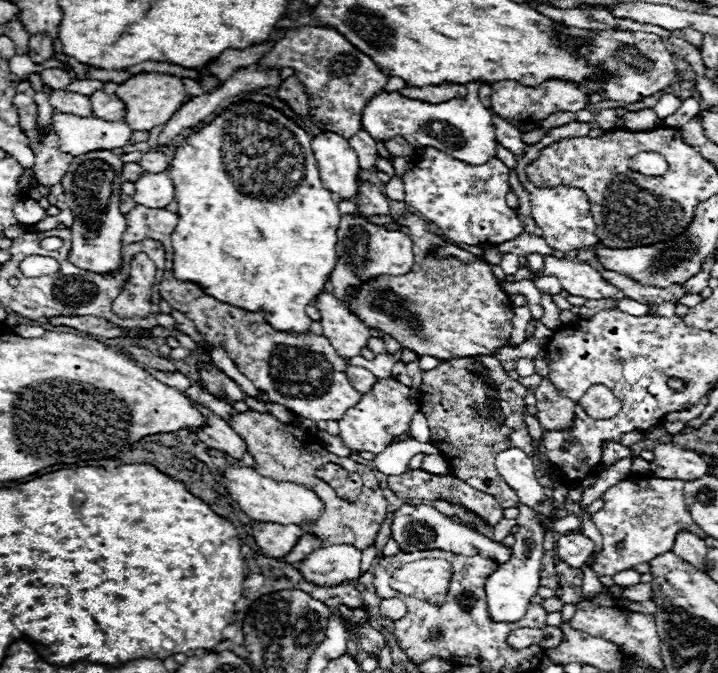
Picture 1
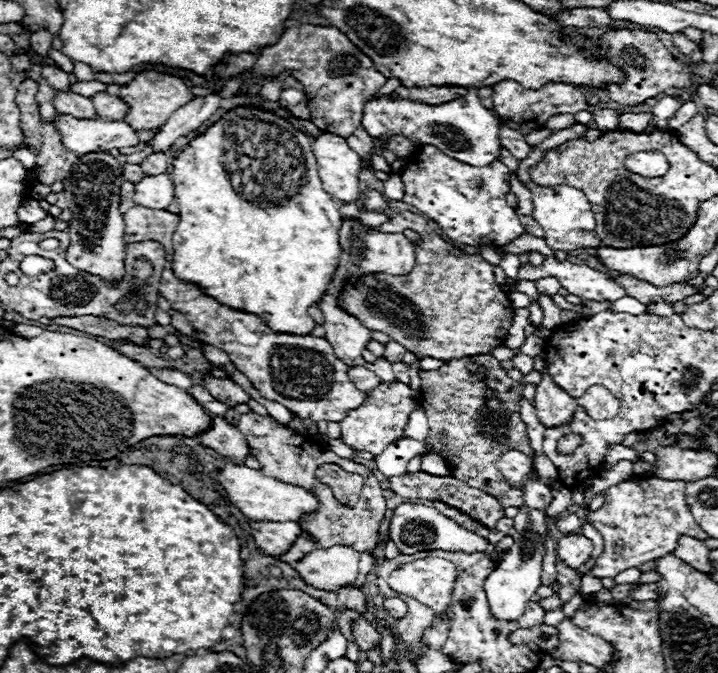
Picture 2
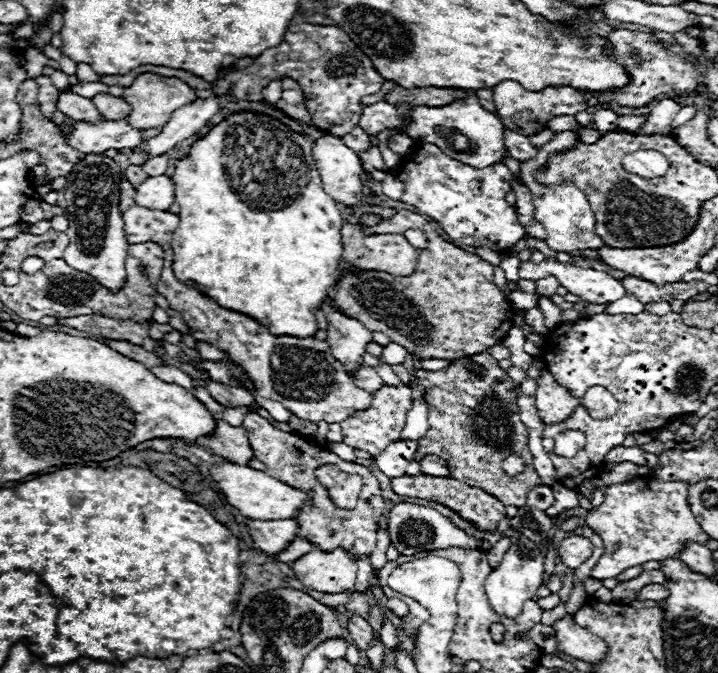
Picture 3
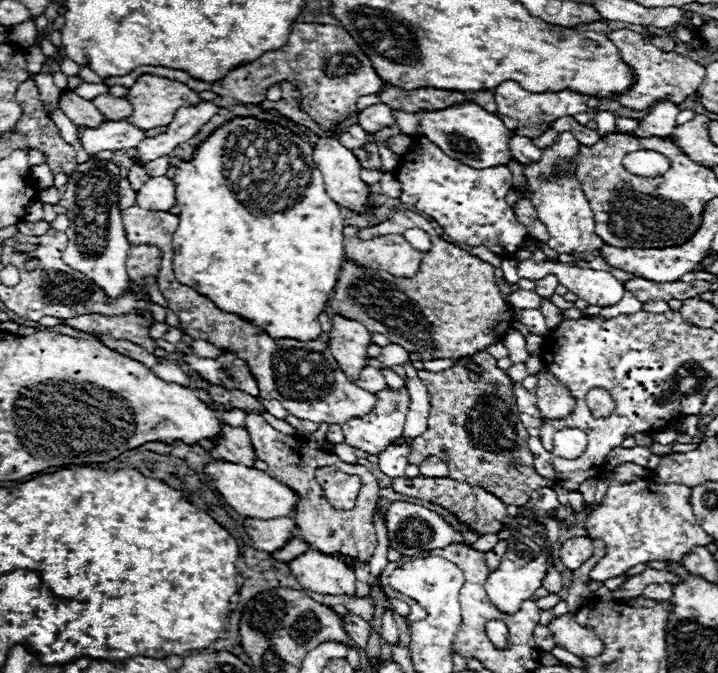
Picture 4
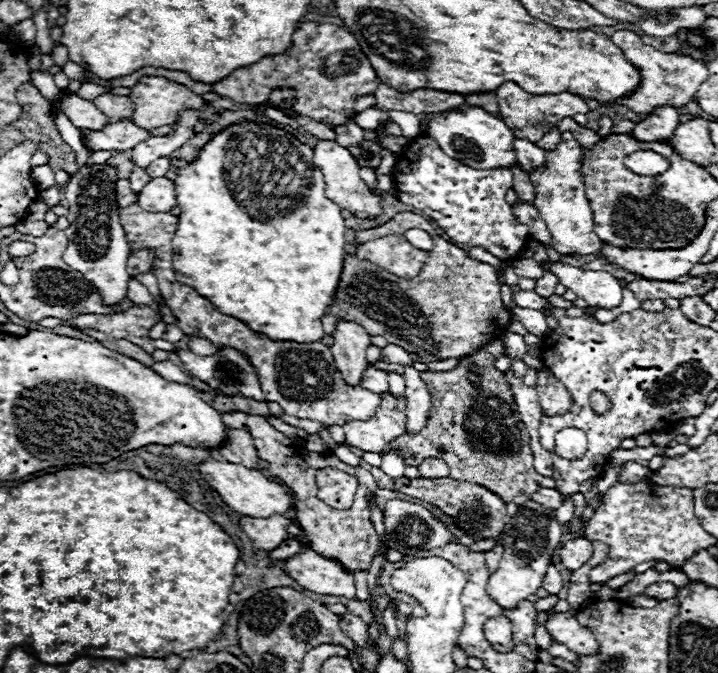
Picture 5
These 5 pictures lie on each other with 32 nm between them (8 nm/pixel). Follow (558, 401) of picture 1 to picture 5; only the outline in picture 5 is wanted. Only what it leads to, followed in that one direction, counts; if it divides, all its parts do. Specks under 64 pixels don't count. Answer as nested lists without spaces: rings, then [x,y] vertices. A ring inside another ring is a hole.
[[[548,370],[538,372],[536,392],[538,392],[540,406],[548,416],[566,414],[572,406],[572,398],[566,392],[564,384],[560,384],[560,380],[556,380],[556,376],[552,376]]]

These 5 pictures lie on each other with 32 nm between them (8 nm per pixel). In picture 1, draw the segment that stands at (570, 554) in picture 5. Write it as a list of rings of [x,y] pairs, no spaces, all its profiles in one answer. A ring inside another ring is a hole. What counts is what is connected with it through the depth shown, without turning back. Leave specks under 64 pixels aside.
[[[572,532],[572,534],[564,534],[558,542],[556,542],[556,554],[562,562],[566,562],[572,568],[580,568],[582,566],[582,534],[580,532]]]

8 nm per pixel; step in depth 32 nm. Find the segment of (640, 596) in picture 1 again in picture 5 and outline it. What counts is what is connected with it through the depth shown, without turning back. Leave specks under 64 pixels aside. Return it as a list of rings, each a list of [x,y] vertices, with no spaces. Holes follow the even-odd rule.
[[[656,582],[656,584],[650,584],[644,592],[652,598],[658,598],[658,600],[670,600],[670,598],[676,596],[678,588],[670,582]]]

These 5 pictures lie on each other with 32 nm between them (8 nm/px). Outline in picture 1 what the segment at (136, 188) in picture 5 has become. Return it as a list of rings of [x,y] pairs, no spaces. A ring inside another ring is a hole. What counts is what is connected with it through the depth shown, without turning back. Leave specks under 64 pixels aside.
[[[128,162],[128,164],[124,164],[124,168],[122,168],[122,178],[124,178],[124,180],[132,180],[132,182],[136,182],[136,180],[140,178],[140,172],[142,172],[140,164]]]

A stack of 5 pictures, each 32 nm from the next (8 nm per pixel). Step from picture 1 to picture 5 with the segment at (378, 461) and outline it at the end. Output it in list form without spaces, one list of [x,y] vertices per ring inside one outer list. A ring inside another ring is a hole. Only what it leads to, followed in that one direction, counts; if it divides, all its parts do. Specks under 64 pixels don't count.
[[[382,454],[382,466],[380,468],[390,478],[402,478],[406,464],[398,454]]]

